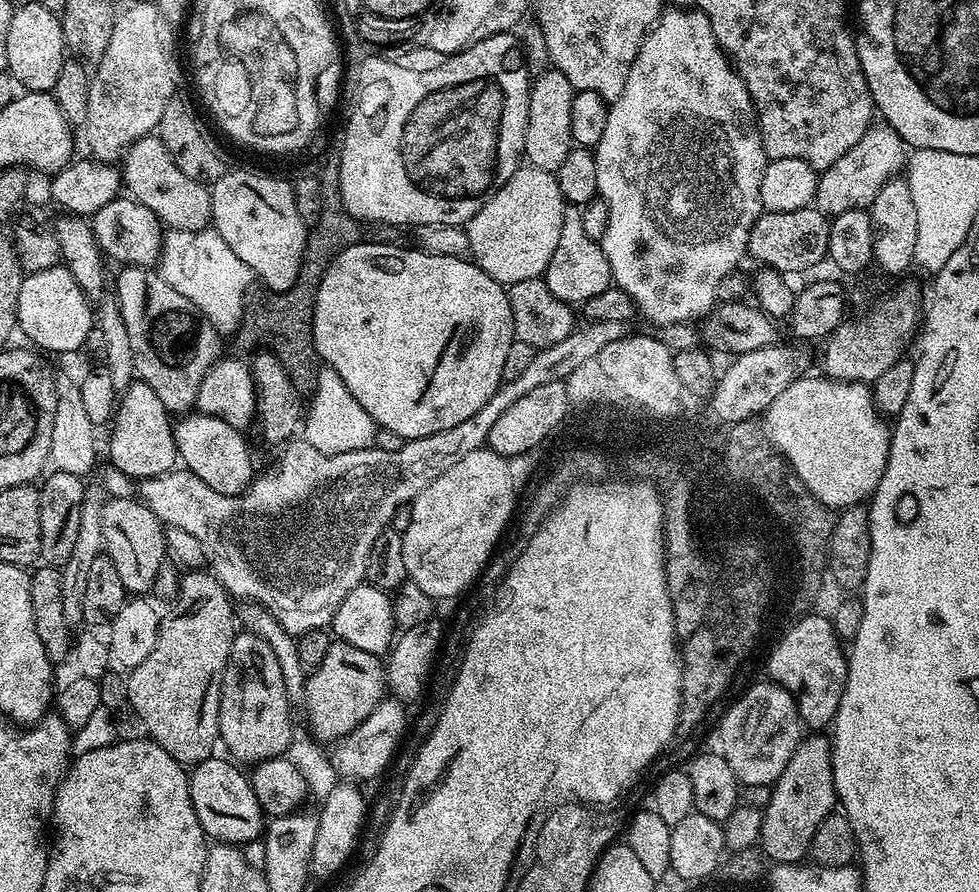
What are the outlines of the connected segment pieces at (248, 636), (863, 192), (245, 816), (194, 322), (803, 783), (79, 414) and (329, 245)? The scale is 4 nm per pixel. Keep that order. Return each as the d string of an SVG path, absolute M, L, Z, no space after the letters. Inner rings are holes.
M237 631L230 646L224 677L220 679L219 743L228 747L227 755L247 766L284 756L294 737L292 712L288 707L290 701L274 650L270 650L270 646L266 646L266 642L255 632Z
M885 124L872 125L858 140L857 145L852 146L846 154L842 154L842 157L834 162L834 165L819 175L819 186L813 200L814 207L829 218L846 210L871 207L878 190L888 180L901 173L907 157L908 150L904 140L892 127Z
M214 754L191 769L188 777L190 798L205 837L222 844L242 846L251 840L261 839L266 817L262 806L258 806L251 779L245 773L243 776L231 759L223 759L219 760L219 755Z
M131 266L121 267L119 271L120 273L114 276L114 299L120 304L122 320L126 324L127 333L130 334L135 375L148 384L150 390L158 394L158 398L162 398L162 406L166 406L169 414L191 413L196 403L198 386L202 386L202 378L206 378L213 364L221 359L221 333L196 309L194 302L178 294L178 290L174 290L174 286L170 286L170 282L166 282L159 271Z
M808 734L801 739L800 744L794 750L790 762L786 762L786 770L771 785L768 796L768 805L763 805L762 830L760 831L759 847L764 847L763 855L773 865L799 864L809 855L814 830L828 816L833 815L837 807L836 787L834 786L834 770L832 769L832 741L824 734Z
M82 350L61 352L57 355L56 360L58 360L58 366L56 365L56 408L51 434L50 460L57 471L83 477L96 462L96 436L94 434L96 426L87 417L79 390L80 384L91 372L92 362Z
M328 208L328 212L320 212L316 224L307 229L308 241L304 243L304 257L294 286L290 286L290 290L285 292L261 291L260 300L256 300L255 291L252 290L244 296L244 317L240 319L240 327L234 339L244 348L255 349L259 346L273 352L301 394L315 393L322 367L312 333L318 286L322 286L322 278L328 267L336 261L338 254L342 254L350 246L364 243L368 224L362 220L352 224L355 218L349 212L340 212L340 208Z

